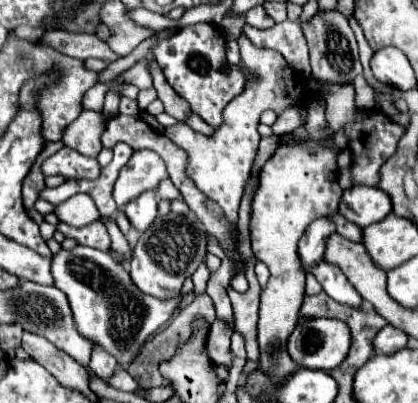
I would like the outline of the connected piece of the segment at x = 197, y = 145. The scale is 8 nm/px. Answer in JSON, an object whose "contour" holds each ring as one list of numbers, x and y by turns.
{"contour":[[244,34,239,36,237,42,240,46,240,60,242,60,238,68,242,70,246,84,244,84,244,90,232,102,228,102,224,110,222,126,210,138,204,138,202,134,194,132,188,124,182,126,182,122,164,130,164,134,188,154,188,164,186,164,188,178,196,184,198,190,202,190,210,200,214,200,222,208,226,220,232,224,238,222,240,200,244,194,244,186,250,178,254,156,258,152,260,114,266,110,274,110,280,116,288,108,298,108,302,114,302,120,304,122,308,120,306,80,298,76,286,64,284,56,278,54,276,50,258,48]]}

